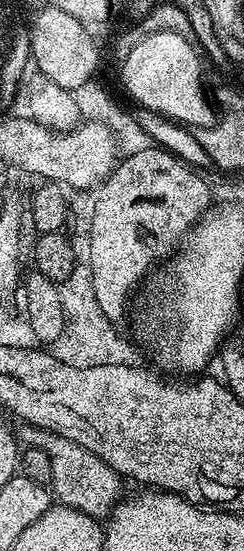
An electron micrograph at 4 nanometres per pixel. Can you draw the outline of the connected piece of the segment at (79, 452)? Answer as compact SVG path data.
M20 423L18 427L17 439L23 448L45 450L45 454L49 454L53 462L49 488L58 503L73 506L73 510L81 510L96 518L110 517L115 505L124 495L124 481L119 473L114 472L104 460L97 458L97 454L85 450L85 446L77 446L77 442L69 442L69 438L61 438L32 424Z

